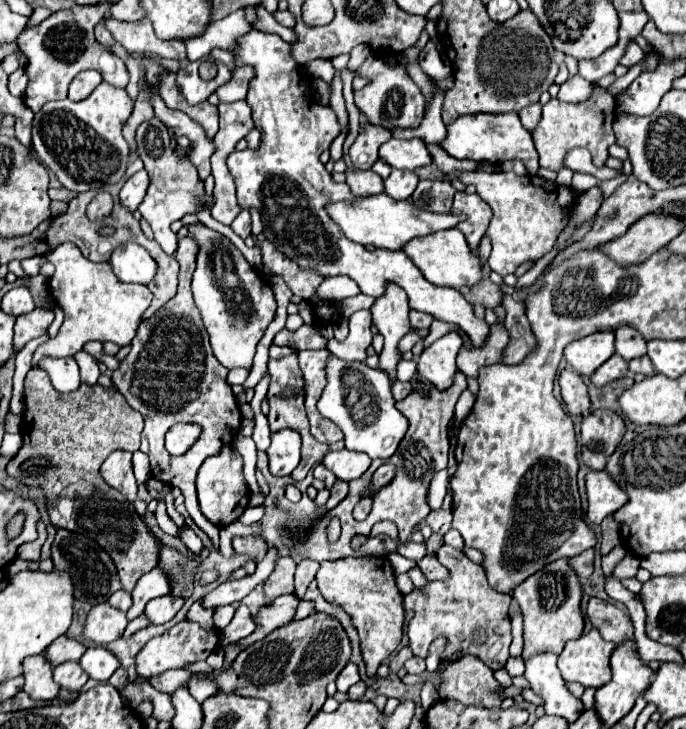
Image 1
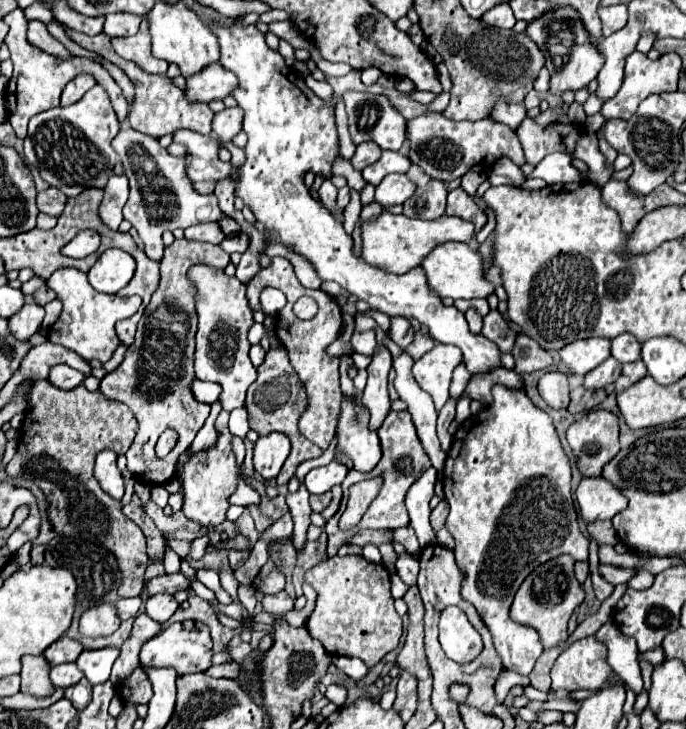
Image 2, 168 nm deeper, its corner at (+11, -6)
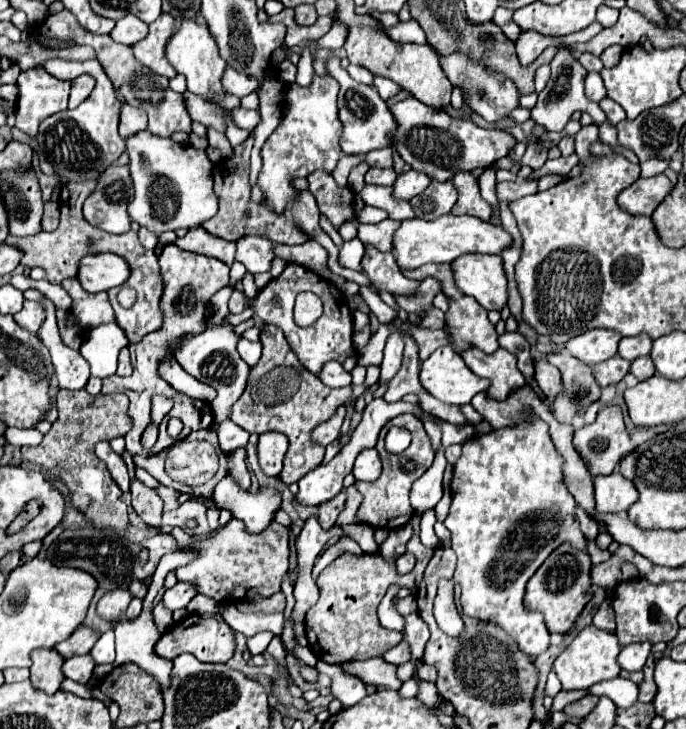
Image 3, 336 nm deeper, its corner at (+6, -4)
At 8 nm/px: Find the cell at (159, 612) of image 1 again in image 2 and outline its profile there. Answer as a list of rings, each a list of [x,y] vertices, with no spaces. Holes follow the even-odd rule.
[[[155,594],[147,600],[145,604],[145,612],[155,620],[155,622],[167,622],[175,610],[179,608],[177,600],[171,596],[171,594]]]

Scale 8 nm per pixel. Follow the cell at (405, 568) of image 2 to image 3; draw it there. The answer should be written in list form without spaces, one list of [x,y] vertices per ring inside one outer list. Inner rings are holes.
[[[406,552],[406,554],[398,556],[398,560],[396,560],[398,574],[408,574],[408,572],[412,572],[414,564],[416,564],[416,558],[414,558],[414,554],[412,554],[412,552]]]

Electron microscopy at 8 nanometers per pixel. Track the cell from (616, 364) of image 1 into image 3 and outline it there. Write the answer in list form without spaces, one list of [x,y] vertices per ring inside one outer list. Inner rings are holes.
[[[616,354],[610,360],[596,364],[594,376],[596,376],[596,382],[604,388],[604,386],[610,386],[610,384],[618,384],[628,374],[628,368],[630,368],[630,362]]]

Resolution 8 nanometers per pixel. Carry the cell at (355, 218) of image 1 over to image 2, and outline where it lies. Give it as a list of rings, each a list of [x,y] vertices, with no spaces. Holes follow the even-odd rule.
[[[381,212],[381,216],[373,222],[365,222],[361,226],[363,236],[363,258],[371,266],[383,266],[393,274],[405,274],[411,268],[421,266],[425,254],[439,244],[445,242],[465,242],[471,244],[475,240],[475,226],[455,216],[441,216],[437,220],[419,220],[407,218],[403,214],[395,216],[389,212]]]

